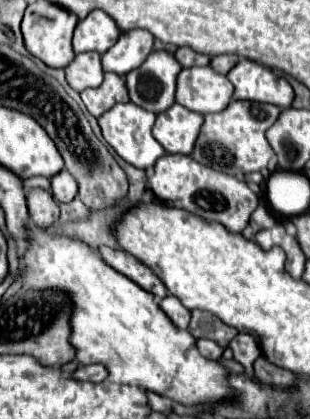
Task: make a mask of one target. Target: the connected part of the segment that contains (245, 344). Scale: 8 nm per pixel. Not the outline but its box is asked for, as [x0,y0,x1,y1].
[228,334,260,380]

